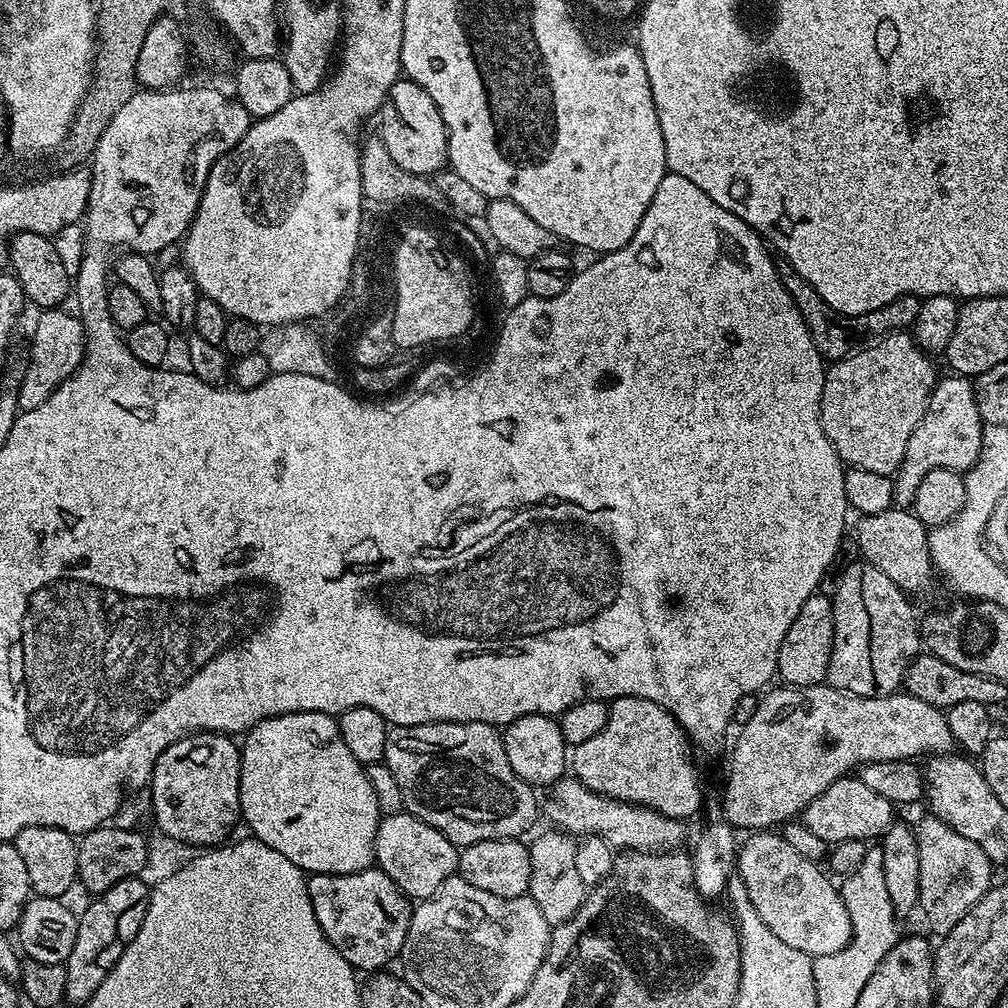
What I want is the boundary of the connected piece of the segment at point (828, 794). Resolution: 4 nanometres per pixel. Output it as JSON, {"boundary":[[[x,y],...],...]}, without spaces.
{"boundary":[[[843,778],[836,780],[824,793],[805,806],[802,823],[829,846],[844,844],[847,840],[872,842],[883,837],[884,831],[893,824],[892,812],[894,805],[882,798],[882,794],[874,794],[874,790],[862,786],[859,778]]]}

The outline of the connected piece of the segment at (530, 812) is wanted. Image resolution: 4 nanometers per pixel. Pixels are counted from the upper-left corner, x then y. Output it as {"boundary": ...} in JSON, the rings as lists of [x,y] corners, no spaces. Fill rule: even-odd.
{"boundary":[[[466,722],[389,727],[383,763],[390,766],[390,774],[394,774],[402,789],[405,809],[422,822],[434,826],[454,845],[467,846],[483,840],[514,840],[523,837],[523,832],[536,820],[533,785],[514,774],[510,758],[506,758],[503,735],[491,724]]]}

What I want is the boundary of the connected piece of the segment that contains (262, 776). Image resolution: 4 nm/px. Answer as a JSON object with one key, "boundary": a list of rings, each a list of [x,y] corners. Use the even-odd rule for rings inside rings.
{"boundary":[[[291,712],[281,716],[272,716],[268,720],[258,722],[246,733],[242,740],[240,753],[240,814],[243,823],[248,823],[248,828],[253,837],[262,841],[266,846],[278,850],[278,854],[290,858],[294,866],[298,866],[306,874],[354,874],[373,867],[376,859],[376,831],[381,822],[378,810],[378,798],[374,798],[374,790],[370,787],[370,778],[365,765],[350,754],[346,742],[342,742],[340,726],[335,715],[326,712]]]}

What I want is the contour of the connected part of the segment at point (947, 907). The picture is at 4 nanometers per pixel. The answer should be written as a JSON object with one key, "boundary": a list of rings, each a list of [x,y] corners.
{"boundary":[[[926,816],[915,833],[918,842],[918,906],[926,912],[929,931],[942,938],[992,887],[994,864],[976,842],[958,834],[936,817]]]}

